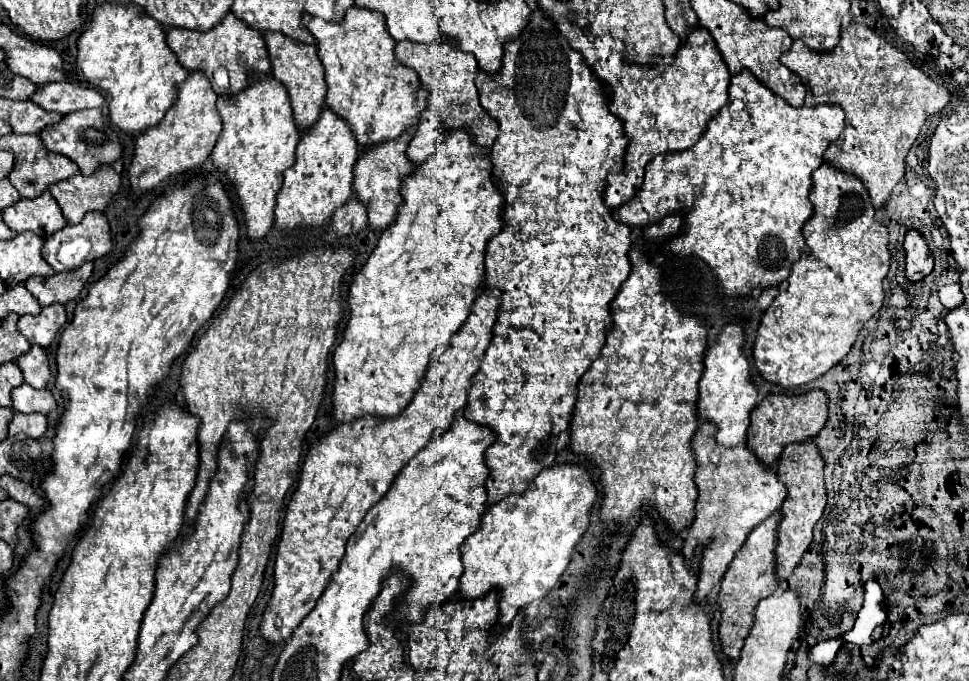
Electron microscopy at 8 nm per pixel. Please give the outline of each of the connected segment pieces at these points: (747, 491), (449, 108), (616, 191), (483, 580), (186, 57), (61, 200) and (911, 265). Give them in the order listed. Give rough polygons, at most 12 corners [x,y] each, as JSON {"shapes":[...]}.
{"shapes":[[[700,423],[698,501],[682,555],[702,547],[700,603],[786,487]],[[444,39],[396,43],[430,93],[408,145],[414,167],[452,129],[490,149],[496,123],[474,85],[478,63]],[[708,31],[672,63],[596,65],[628,147],[603,200],[638,193],[658,153],[698,143],[728,101]],[[544,469],[482,515],[458,595],[496,591],[500,629],[552,591],[596,487]],[[228,13],[212,31],[170,29],[188,71],[230,75],[230,95],[272,73],[262,33]],[[112,165],[48,187],[68,223],[102,211],[120,187]],[[918,231],[904,237],[906,279],[922,281],[934,259]]]}

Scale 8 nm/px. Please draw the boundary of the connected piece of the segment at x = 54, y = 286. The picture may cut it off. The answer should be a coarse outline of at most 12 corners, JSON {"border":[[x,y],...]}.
{"border":[[92,263],[30,277],[26,289],[42,307],[80,295]]}

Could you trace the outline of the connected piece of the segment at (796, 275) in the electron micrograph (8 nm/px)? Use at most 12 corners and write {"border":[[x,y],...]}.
{"border":[[812,179],[806,249],[752,347],[782,389],[882,307],[888,229],[860,179]]}

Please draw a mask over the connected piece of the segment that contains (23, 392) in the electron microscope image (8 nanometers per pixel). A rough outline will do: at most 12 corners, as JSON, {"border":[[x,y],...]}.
{"border":[[26,383],[12,391],[12,409],[50,413],[56,401],[48,389]]}

